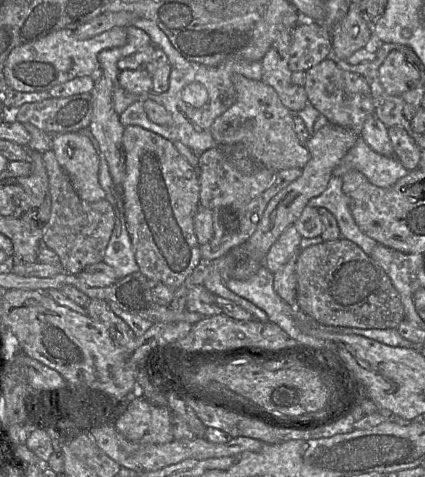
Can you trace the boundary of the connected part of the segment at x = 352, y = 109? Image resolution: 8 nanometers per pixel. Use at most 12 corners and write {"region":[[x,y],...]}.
{"region":[[332,56],[305,71],[308,101],[358,137],[374,114],[365,78]]}

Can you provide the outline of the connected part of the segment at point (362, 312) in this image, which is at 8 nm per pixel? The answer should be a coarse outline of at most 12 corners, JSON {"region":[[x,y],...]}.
{"region":[[343,237],[301,249],[296,307],[322,325],[396,329],[400,294]]}

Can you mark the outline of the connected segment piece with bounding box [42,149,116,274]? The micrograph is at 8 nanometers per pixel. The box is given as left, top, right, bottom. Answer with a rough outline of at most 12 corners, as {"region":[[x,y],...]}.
{"region":[[43,153],[51,215],[42,245],[65,273],[103,261],[115,227],[106,199],[81,199]]}

